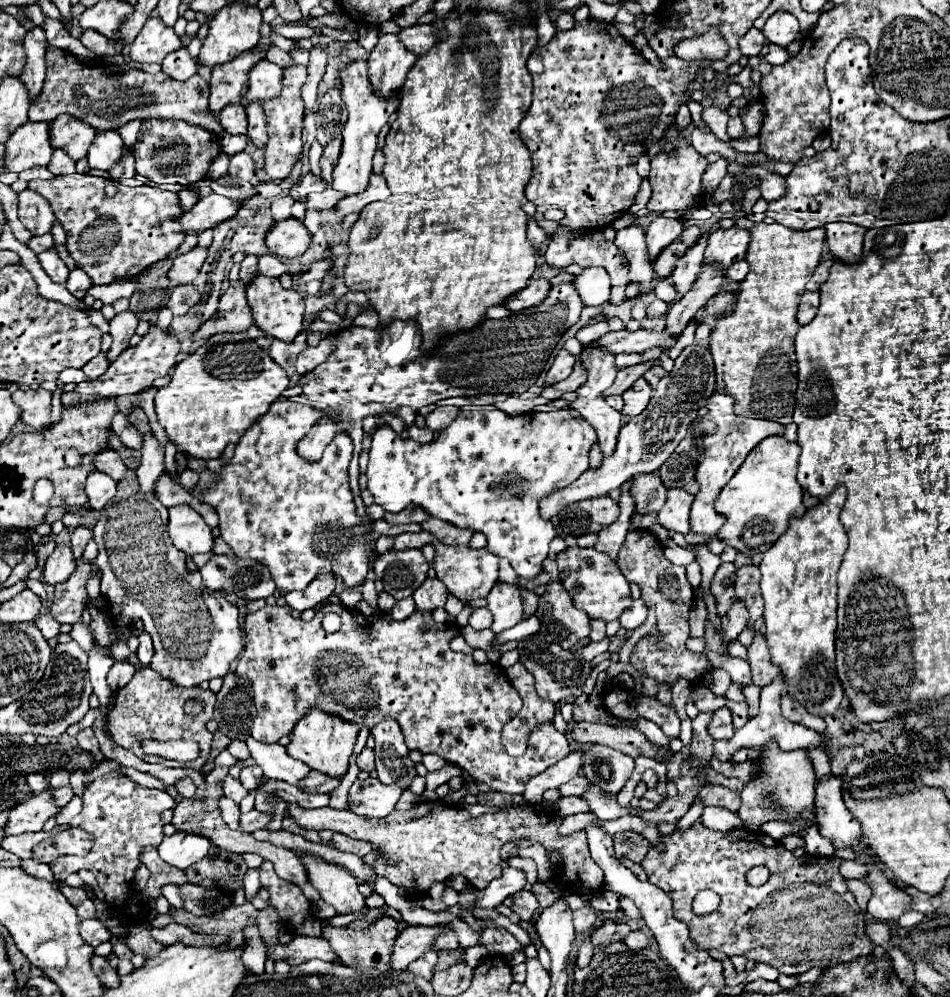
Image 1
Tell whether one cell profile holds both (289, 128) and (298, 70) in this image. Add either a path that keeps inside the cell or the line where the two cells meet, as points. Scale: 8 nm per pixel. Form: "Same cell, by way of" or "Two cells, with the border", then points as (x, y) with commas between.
Same cell, by way of (284, 128), (284, 113)

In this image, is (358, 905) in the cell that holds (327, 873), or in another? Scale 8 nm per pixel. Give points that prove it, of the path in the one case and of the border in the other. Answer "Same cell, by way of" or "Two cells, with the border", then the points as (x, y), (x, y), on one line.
Same cell, by way of (340, 888)

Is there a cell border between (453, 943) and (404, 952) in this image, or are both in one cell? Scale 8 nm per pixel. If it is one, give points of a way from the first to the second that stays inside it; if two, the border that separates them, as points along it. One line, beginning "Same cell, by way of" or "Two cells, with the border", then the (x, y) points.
Two cells, with the border (434, 950), (434, 942), (437, 941), (437, 939), (448, 928)

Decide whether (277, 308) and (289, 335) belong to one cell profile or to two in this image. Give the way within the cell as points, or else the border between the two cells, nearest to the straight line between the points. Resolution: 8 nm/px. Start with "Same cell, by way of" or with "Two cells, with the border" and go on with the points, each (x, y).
Same cell, by way of (287, 320)

